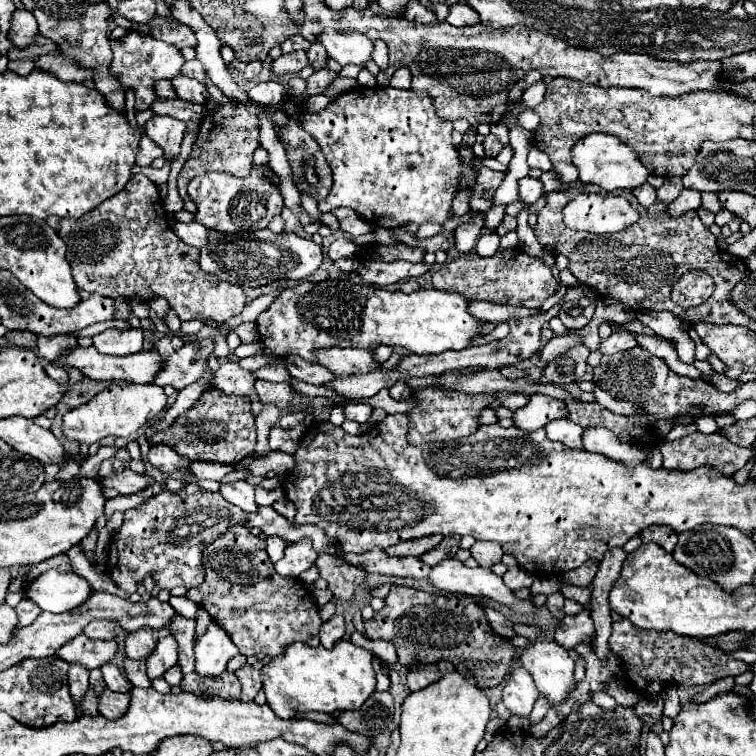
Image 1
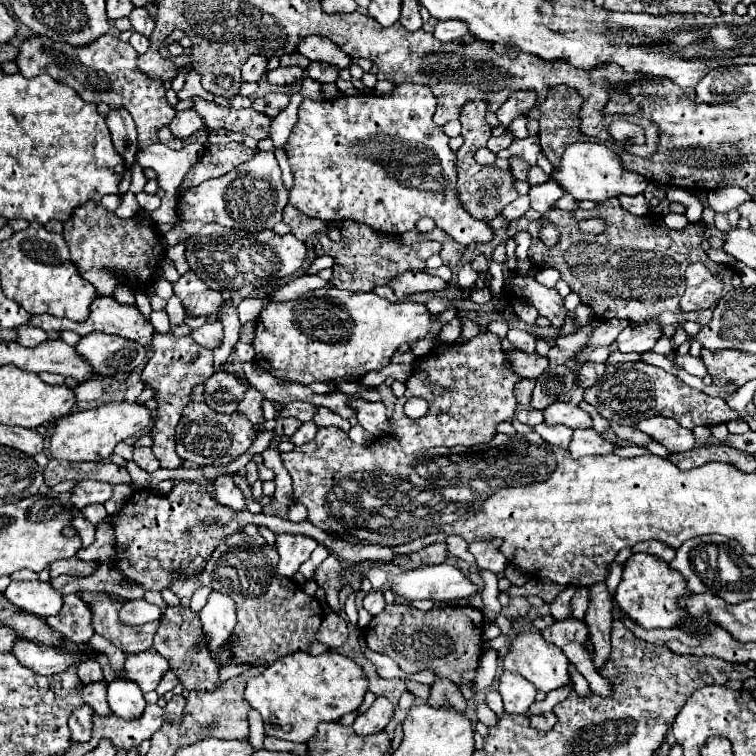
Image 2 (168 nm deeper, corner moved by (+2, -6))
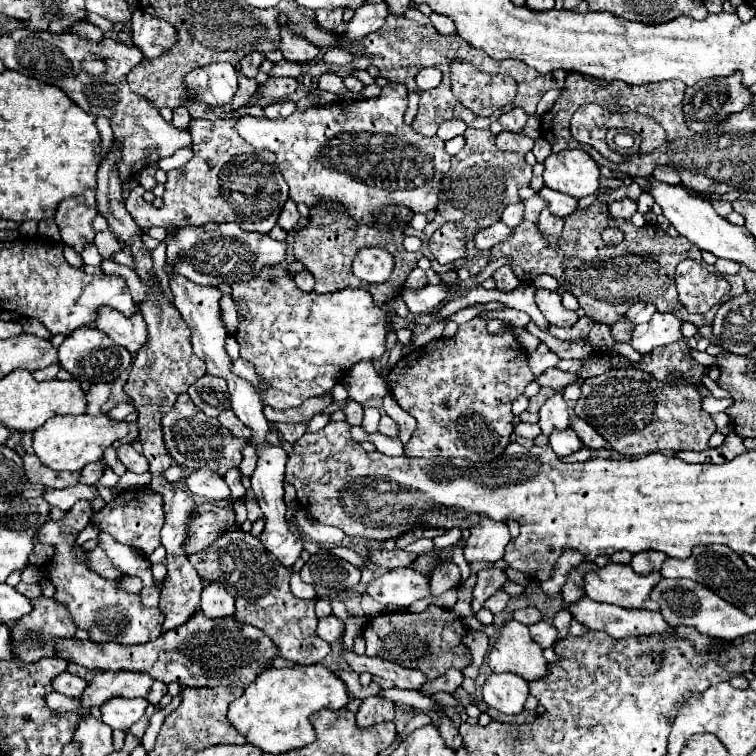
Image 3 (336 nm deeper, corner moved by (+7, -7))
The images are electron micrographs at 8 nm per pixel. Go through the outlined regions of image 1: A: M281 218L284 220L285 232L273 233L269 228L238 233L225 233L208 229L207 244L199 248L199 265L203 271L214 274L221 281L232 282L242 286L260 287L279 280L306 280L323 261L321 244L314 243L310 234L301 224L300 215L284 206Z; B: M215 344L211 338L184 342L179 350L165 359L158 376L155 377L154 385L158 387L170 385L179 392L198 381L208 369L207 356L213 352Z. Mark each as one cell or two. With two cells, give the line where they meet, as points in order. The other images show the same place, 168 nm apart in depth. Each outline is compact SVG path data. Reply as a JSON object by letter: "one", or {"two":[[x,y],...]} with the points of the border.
{"A":{"two":[[285,232],[290,231],[300,236],[309,237]]},"B":"one"}

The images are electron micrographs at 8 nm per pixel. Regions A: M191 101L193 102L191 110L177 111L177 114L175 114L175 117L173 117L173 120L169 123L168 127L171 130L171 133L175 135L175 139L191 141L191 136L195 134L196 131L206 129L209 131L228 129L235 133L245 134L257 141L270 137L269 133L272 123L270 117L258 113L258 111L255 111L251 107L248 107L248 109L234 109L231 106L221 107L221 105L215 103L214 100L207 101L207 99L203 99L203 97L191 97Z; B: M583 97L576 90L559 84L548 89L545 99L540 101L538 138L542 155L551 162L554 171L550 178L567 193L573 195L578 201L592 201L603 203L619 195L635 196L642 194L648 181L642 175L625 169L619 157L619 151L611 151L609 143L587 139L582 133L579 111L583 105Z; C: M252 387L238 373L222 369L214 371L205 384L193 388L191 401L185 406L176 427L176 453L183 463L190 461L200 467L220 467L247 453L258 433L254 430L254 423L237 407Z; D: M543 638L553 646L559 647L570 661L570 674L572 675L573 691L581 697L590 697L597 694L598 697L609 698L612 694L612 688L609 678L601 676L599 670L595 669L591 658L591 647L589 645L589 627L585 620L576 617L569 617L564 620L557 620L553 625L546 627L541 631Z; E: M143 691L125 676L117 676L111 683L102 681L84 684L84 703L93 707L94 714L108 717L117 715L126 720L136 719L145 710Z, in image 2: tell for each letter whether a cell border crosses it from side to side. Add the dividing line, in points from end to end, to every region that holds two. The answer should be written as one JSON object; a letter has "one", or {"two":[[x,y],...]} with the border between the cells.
{"A":{"two":[[191,110],[198,115],[206,128]]},"B":{"two":[[586,139],[577,140],[569,144],[561,155],[558,167],[554,169]]},"C":{"two":[[204,384],[203,397],[211,408],[219,412],[236,410]]},"D":{"two":[[570,664],[584,678],[592,693]]},"E":{"two":[[108,684],[106,686],[106,700],[114,713]]}}

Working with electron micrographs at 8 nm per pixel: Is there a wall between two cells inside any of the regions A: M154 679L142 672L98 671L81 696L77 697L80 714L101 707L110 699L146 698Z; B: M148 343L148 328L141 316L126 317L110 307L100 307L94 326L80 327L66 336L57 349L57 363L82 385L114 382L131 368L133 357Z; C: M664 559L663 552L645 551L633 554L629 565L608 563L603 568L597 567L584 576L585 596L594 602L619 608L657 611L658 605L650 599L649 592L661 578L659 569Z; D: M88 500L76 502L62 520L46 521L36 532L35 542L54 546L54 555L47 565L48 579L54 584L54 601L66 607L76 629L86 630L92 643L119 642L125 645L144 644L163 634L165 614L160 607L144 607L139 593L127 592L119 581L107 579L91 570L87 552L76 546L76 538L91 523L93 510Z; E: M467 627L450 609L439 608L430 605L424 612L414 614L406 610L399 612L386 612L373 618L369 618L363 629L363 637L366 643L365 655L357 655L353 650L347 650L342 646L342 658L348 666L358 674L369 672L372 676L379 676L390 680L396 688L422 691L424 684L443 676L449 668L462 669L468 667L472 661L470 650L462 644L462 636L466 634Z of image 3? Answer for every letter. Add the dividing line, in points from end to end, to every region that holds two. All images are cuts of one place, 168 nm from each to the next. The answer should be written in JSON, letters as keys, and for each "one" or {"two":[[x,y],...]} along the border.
{"A":"one","B":{"two":[[94,326],[101,329],[133,356]]},"C":{"two":[[628,565],[637,574],[658,571]]},"D":"one","E":{"two":[[364,655],[377,655],[400,665],[419,669],[429,679]]}}

